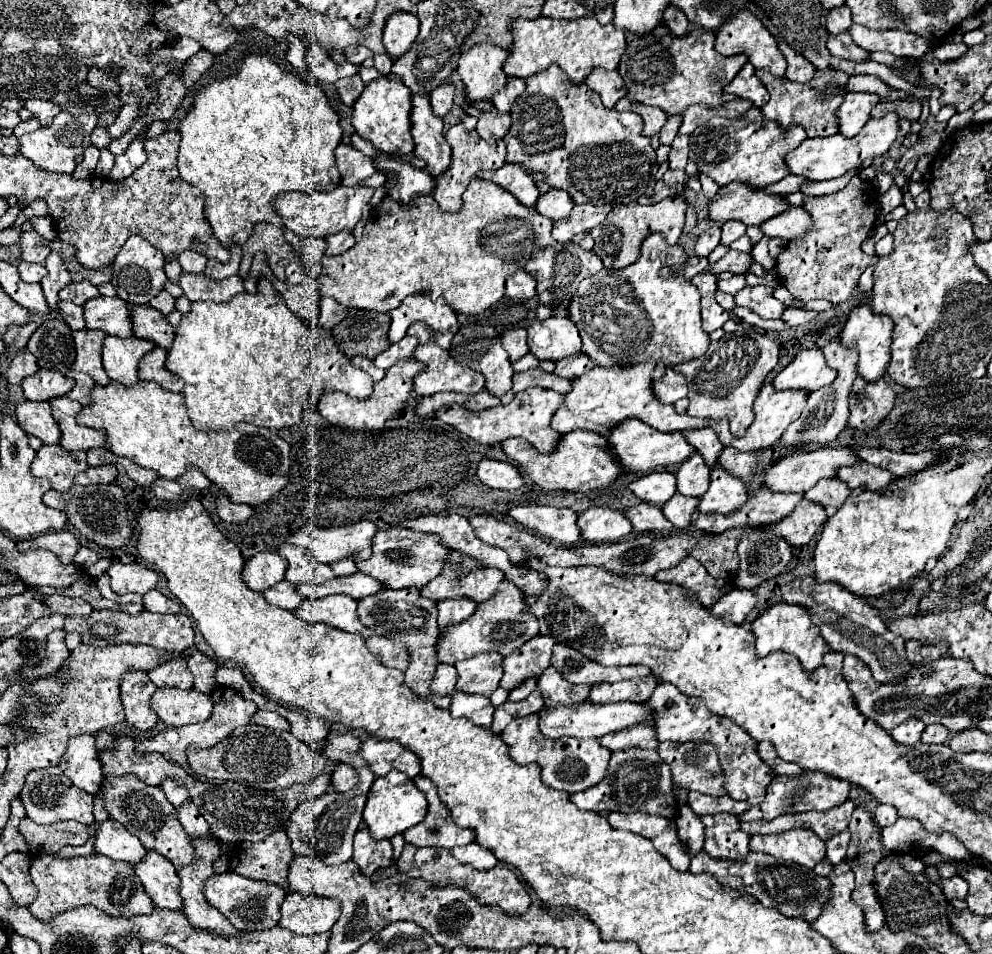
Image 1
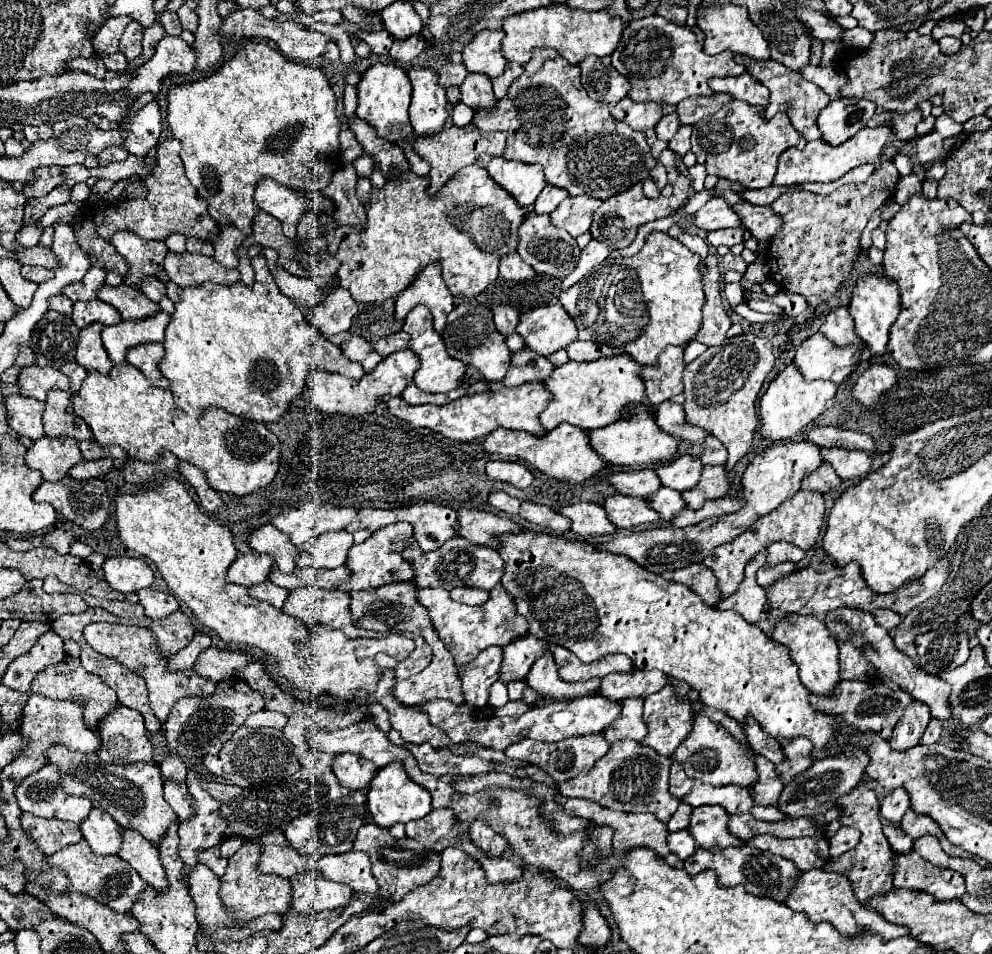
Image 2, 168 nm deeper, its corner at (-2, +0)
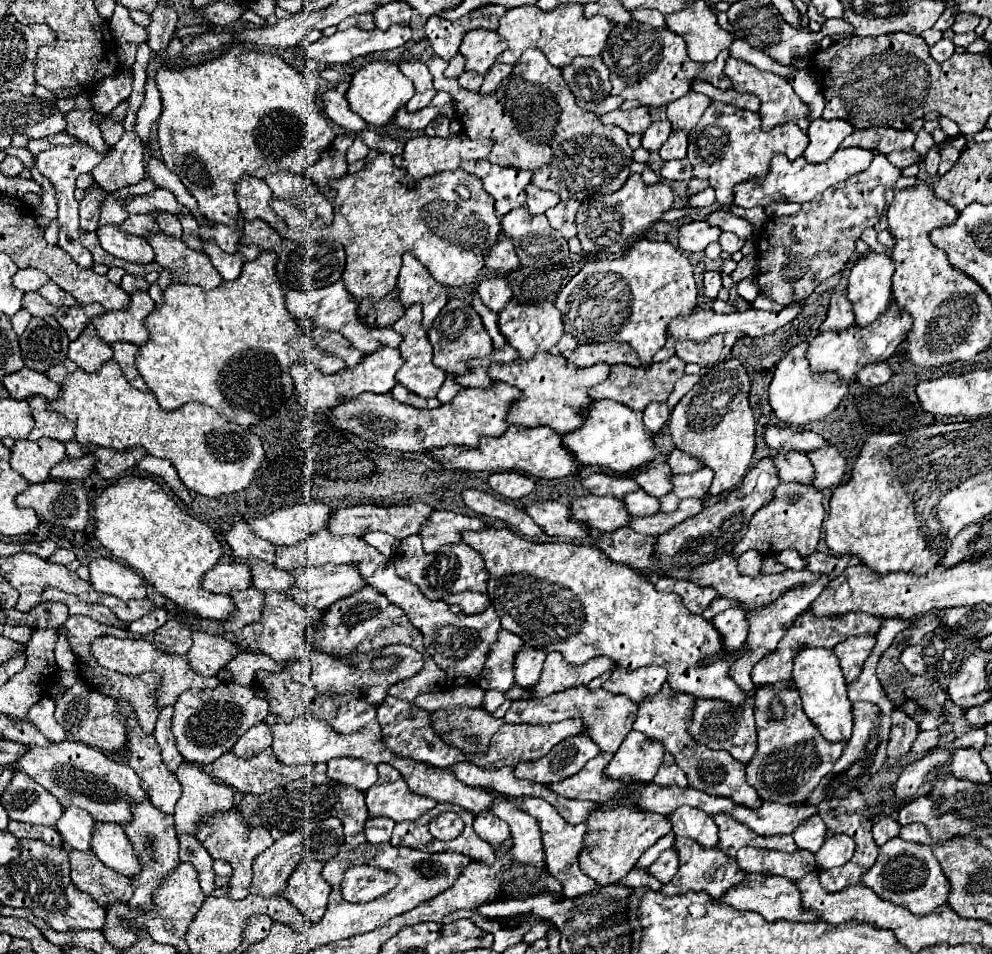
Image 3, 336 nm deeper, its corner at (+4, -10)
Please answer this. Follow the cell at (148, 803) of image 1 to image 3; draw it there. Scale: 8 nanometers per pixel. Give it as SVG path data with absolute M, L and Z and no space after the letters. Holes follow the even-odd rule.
M77 741L53 743L51 747L31 745L27 753L13 763L13 771L27 773L49 793L53 793L63 807L81 807L99 823L127 825L133 819L133 805L149 801L141 779L129 765L111 761L99 749Z

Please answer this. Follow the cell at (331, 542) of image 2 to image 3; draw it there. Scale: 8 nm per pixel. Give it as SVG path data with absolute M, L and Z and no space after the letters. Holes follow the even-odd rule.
M319 531L317 535L311 535L297 547L277 547L277 559L275 559L277 569L291 571L297 567L321 567L327 563L361 565L361 575L365 575L367 585L385 593L389 603L401 607L405 615L409 615L409 621L425 635L425 647L429 655L435 659L435 663L447 673L449 687L463 687L469 681L477 679L477 675L483 669L489 649L497 641L497 635L501 631L499 615L495 613L493 605L489 605L479 615L463 615L463 613L455 615L445 601L431 601L419 591L417 585L401 579L395 573L393 559L369 547L361 537L343 537L343 535L333 535L331 531Z

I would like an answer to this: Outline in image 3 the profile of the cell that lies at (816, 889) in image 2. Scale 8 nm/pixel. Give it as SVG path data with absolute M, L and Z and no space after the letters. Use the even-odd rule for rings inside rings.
M751 873L751 875L747 875L745 881L741 881L739 885L735 885L733 889L729 889L717 901L725 903L725 905L731 905L735 909L757 911L767 921L779 921L779 919L787 919L787 921L821 921L821 917L813 909L807 911L803 907L801 891L799 891L797 883L793 883L791 879L781 879L779 875L767 875L767 877L763 877L759 873Z

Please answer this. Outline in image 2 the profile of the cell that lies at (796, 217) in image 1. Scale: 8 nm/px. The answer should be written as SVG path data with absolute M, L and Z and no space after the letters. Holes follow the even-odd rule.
M737 203L733 207L741 219L743 229L747 229L757 241L769 241L783 225L781 217L777 217L767 205L759 207L751 203Z

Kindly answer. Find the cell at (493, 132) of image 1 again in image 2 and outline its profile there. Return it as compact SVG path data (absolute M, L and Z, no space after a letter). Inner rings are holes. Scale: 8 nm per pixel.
M469 73L465 81L459 85L461 101L471 109L493 109L495 95L491 89L491 79L483 77L483 73Z

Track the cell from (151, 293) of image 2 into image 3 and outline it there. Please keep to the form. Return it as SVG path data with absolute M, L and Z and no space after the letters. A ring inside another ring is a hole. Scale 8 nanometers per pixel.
M125 275L121 279L121 289L125 289L129 295L133 295L135 291L149 291L149 283L143 277L133 277L133 275Z

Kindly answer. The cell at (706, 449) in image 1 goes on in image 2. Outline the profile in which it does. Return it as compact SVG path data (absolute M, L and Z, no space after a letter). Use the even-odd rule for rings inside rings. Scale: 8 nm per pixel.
M663 401L655 407L655 417L657 417L657 425L677 437L677 439L685 439L689 443L703 443L705 437L709 435L705 429L701 427L695 427L695 425L689 425L685 421L685 411L683 411L683 405L677 405L677 403L671 403L671 401Z

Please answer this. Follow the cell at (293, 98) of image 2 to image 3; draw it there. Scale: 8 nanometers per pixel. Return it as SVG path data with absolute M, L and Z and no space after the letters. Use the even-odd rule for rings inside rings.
M233 47L223 57L197 67L181 71L161 67L155 81L163 101L163 111L157 121L157 139L161 145L163 163L169 167L169 171L179 175L181 183L197 199L199 211L209 223L235 227L239 215L235 185L239 183L241 175L265 179L281 169L295 175L305 175L305 171L309 171L309 167L321 159L335 139L335 133L323 117L325 113L317 101L319 85L315 77L295 71L271 51L243 51L241 47Z

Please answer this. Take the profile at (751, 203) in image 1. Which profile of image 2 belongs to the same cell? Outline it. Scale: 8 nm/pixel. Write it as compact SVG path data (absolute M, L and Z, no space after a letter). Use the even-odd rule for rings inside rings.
M711 197L695 215L693 223L703 231L715 231L715 229L727 229L727 227L739 227L741 221L737 213L731 209L731 205L725 203L721 197Z

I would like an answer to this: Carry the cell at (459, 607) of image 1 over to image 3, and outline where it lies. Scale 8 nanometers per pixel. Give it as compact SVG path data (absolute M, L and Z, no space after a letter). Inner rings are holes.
M465 591L465 593L451 595L451 597L447 599L447 603L449 603L449 605L459 605L465 615L477 615L477 613L485 611L485 607L489 607L489 597L483 595L483 593Z

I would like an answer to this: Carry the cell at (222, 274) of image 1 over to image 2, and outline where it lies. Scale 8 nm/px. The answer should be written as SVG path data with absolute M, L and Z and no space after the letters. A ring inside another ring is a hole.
M225 225L225 227L219 227L219 235L215 239L215 257L221 265L233 269L237 267L237 247L243 243L245 235L233 227L233 225Z

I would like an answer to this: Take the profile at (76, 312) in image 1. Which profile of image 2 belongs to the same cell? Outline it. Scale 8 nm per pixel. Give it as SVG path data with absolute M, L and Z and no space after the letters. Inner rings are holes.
M55 295L55 297L51 297L51 301L49 301L49 309L55 309L55 311L65 313L65 315L71 315L73 303L71 303L67 297L63 297L63 295Z

